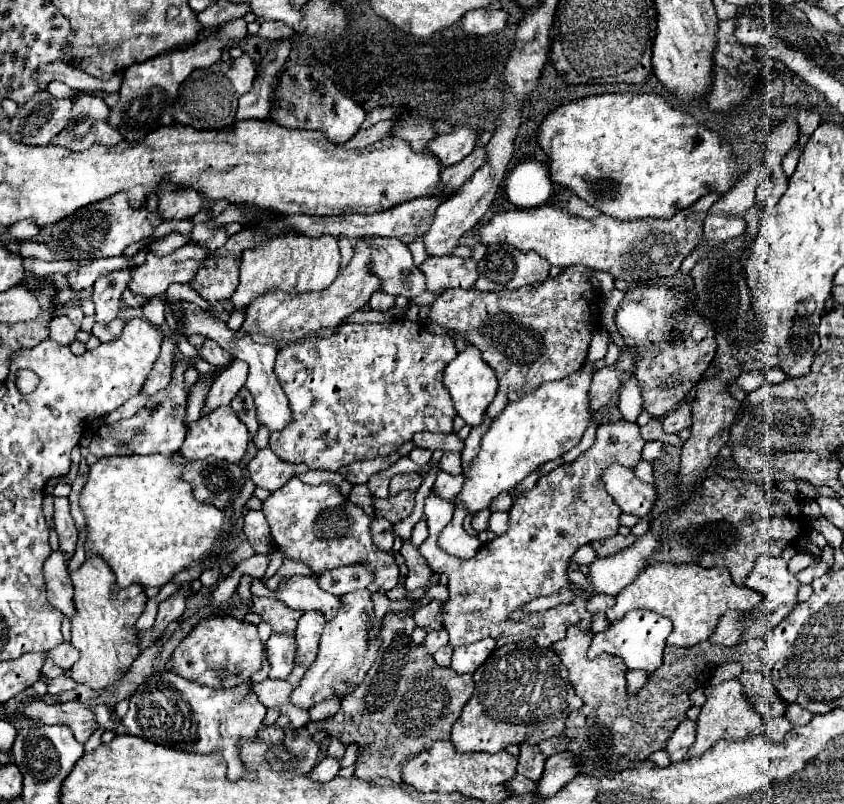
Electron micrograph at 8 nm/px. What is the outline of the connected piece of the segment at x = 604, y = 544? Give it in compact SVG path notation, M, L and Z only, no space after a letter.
M617 533L617 535L613 535L613 537L605 539L605 541L593 541L591 545L597 551L597 557L605 557L605 555L613 555L613 553L629 547L631 543L635 543L635 539L637 537L633 533L629 533L629 535L619 535Z

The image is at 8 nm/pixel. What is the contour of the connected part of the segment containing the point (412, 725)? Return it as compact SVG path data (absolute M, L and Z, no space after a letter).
M389 611L383 619L381 635L377 635L379 653L363 683L355 685L343 697L333 717L311 721L307 729L311 735L327 729L331 737L341 739L345 745L355 741L361 751L355 777L363 781L387 777L401 783L401 763L405 757L429 749L439 739L447 741L451 737L453 723L473 695L473 675L457 675L451 667L439 667L421 645L415 645L411 631L417 625L409 613Z

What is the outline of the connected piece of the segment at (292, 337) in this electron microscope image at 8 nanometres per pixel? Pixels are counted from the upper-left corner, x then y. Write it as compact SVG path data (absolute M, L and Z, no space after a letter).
M359 237L353 243L353 257L345 269L337 275L337 279L323 291L309 293L285 293L285 291L269 291L267 295L257 297L245 311L245 321L241 325L243 331L249 331L253 339L259 343L279 343L279 347L293 343L321 327L333 327L341 323L353 311L359 311L371 297L373 291L381 289L381 279L369 271L371 255L375 247L367 237Z

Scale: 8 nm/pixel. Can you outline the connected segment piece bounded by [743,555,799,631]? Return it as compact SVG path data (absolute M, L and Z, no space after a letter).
M761 555L749 573L745 585L761 595L761 603L757 609L743 617L743 631L755 625L765 613L773 613L781 605L795 605L797 603L797 577L787 569L781 557Z

